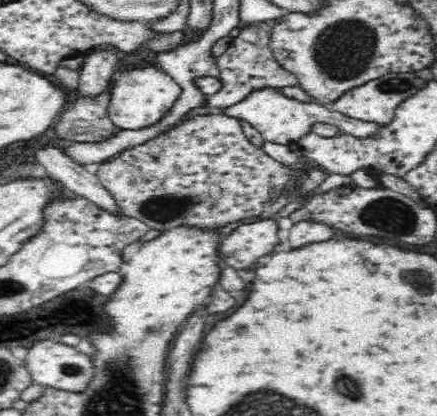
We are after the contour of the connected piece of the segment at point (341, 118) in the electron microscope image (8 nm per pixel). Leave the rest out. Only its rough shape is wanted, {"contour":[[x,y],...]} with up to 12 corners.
{"contour":[[278,90],[250,94],[226,113],[268,142],[291,146],[332,124],[366,138],[380,126]]}

